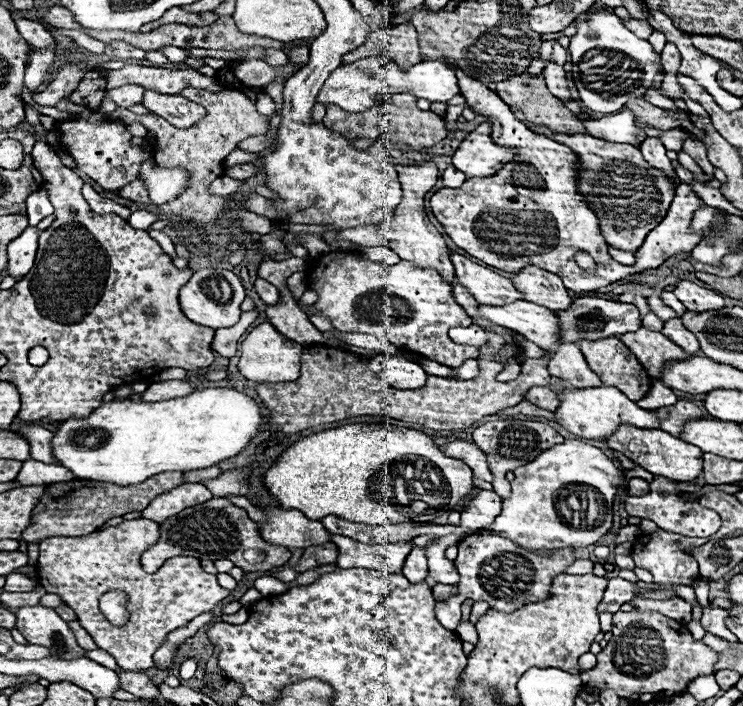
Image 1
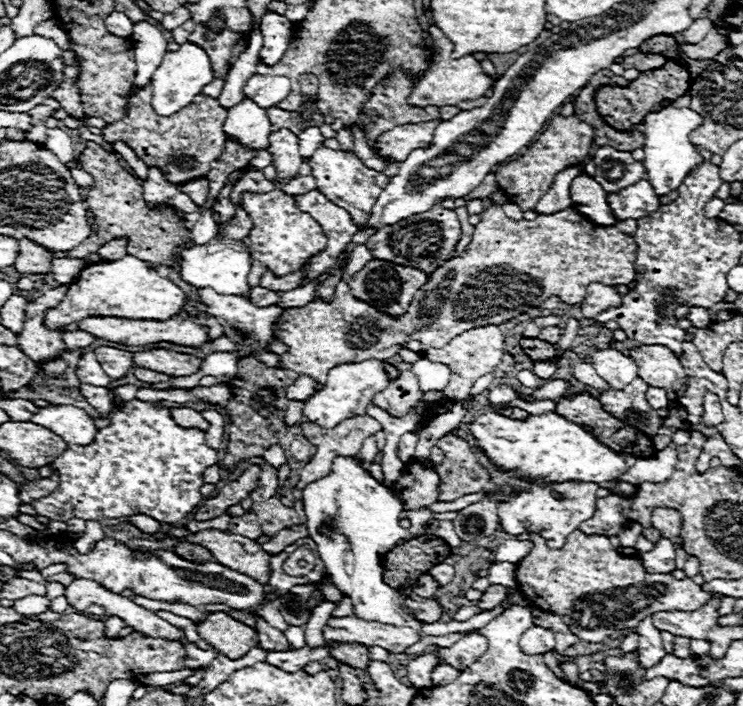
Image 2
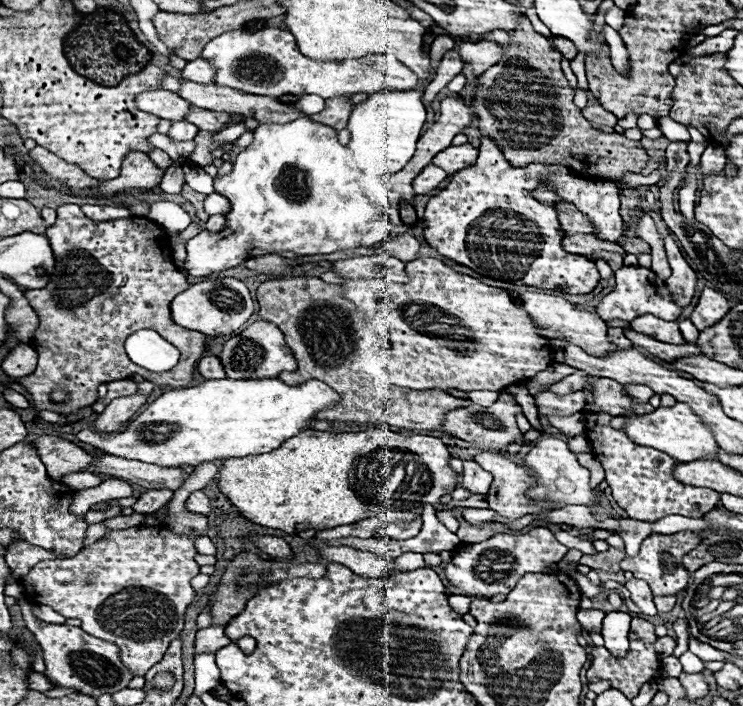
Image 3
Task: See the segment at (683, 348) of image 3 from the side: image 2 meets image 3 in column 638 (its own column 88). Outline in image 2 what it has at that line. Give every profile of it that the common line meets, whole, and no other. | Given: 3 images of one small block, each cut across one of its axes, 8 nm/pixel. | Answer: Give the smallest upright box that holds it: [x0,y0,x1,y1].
[64,330,94,350]

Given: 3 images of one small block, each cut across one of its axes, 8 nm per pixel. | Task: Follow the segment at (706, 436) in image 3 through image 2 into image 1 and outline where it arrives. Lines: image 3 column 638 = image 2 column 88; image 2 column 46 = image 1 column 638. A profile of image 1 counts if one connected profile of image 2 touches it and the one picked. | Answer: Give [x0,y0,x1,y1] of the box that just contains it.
[556,386,660,438]

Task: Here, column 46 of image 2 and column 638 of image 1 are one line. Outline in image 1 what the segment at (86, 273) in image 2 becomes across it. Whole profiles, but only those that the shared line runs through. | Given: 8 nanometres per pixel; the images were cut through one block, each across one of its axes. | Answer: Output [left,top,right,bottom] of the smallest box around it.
[556,296,642,344]

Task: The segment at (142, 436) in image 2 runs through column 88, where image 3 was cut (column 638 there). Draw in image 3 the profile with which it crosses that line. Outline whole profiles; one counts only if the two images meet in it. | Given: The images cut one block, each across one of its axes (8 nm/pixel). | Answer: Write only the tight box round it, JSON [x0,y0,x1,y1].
[582,384,720,522]

